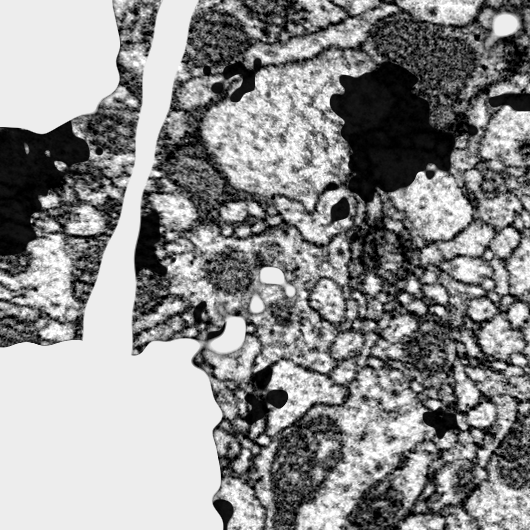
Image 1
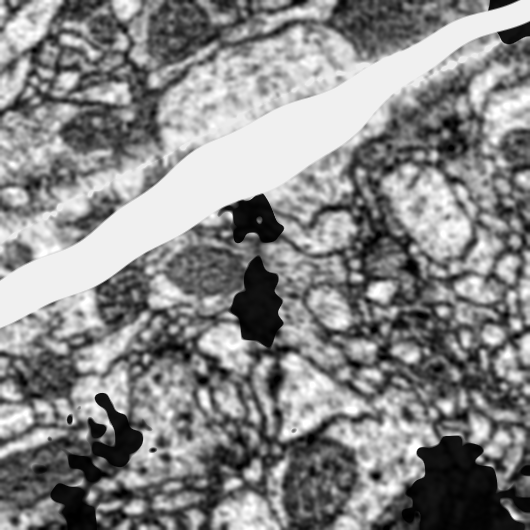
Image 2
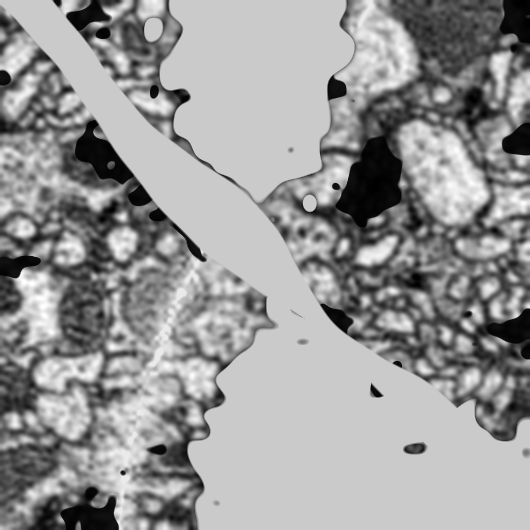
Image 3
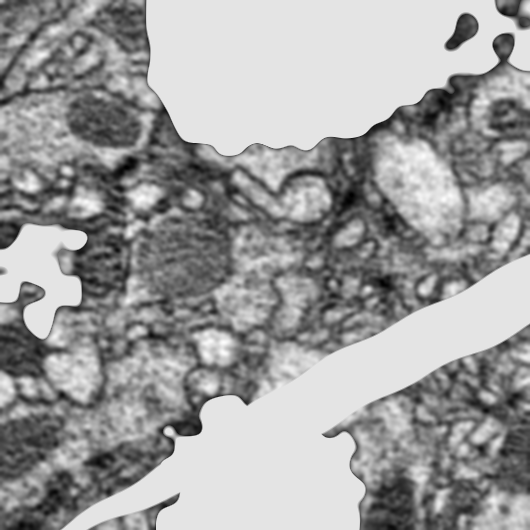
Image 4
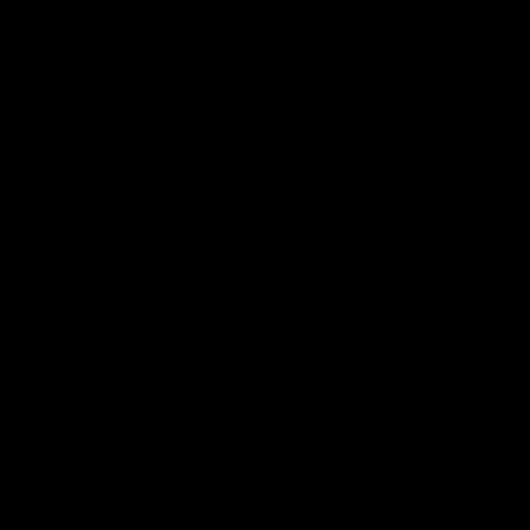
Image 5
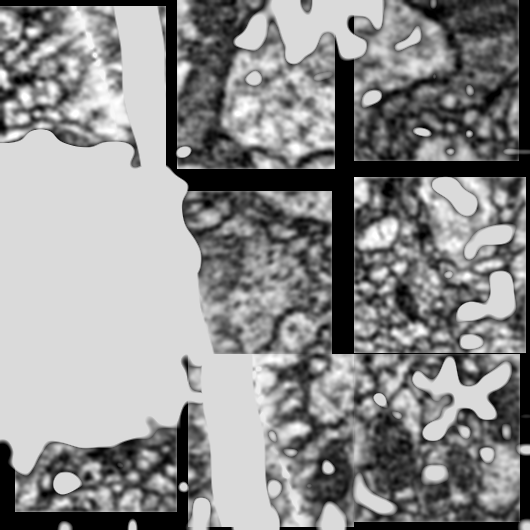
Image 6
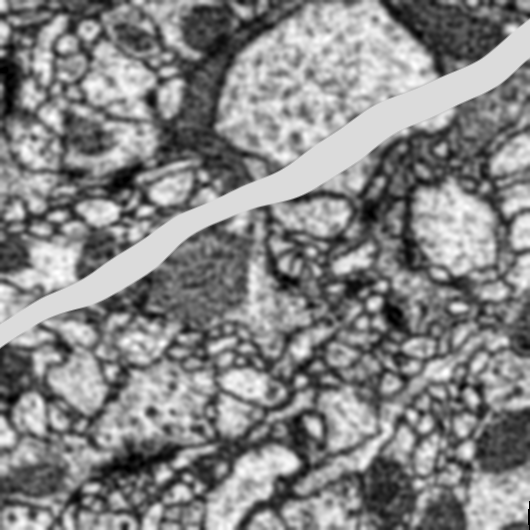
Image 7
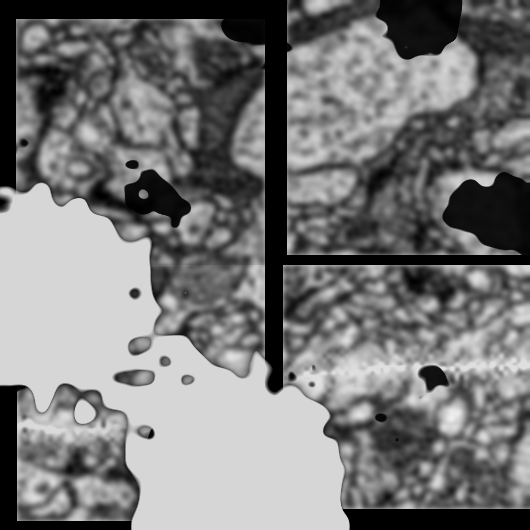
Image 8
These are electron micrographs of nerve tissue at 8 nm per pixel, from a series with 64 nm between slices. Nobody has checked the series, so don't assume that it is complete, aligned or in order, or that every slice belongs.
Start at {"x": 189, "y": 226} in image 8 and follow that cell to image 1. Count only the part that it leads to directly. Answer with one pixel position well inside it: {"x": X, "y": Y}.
{"x": 178, "y": 211}

